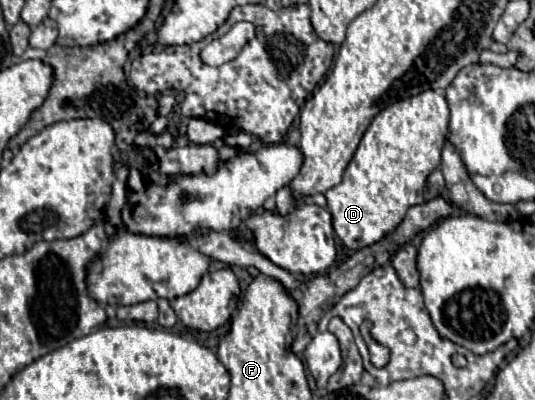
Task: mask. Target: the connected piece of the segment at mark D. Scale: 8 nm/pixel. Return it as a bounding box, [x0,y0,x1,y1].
[325,89,449,251]

